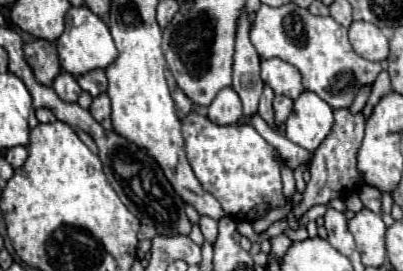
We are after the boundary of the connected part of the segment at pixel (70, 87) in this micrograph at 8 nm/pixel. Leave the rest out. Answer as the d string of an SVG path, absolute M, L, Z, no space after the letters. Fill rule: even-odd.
M62 71L62 73L54 79L52 87L54 87L54 91L58 93L60 99L72 101L72 103L78 99L78 95L80 95L80 91L82 91L80 85L78 85L78 81L76 81L76 77L70 75L70 73L66 73L66 71Z

